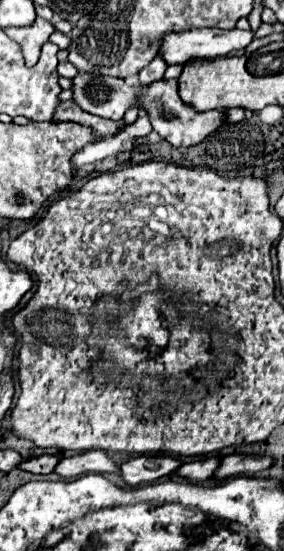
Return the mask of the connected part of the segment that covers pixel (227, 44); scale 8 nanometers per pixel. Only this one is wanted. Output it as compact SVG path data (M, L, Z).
M203 28L203 30L189 30L189 32L171 32L169 36L165 36L163 44L161 44L161 52L165 56L167 64L185 64L191 58L219 58L219 56L227 56L233 50L241 50L247 48L253 40L253 32L251 30L219 30L219 28Z

